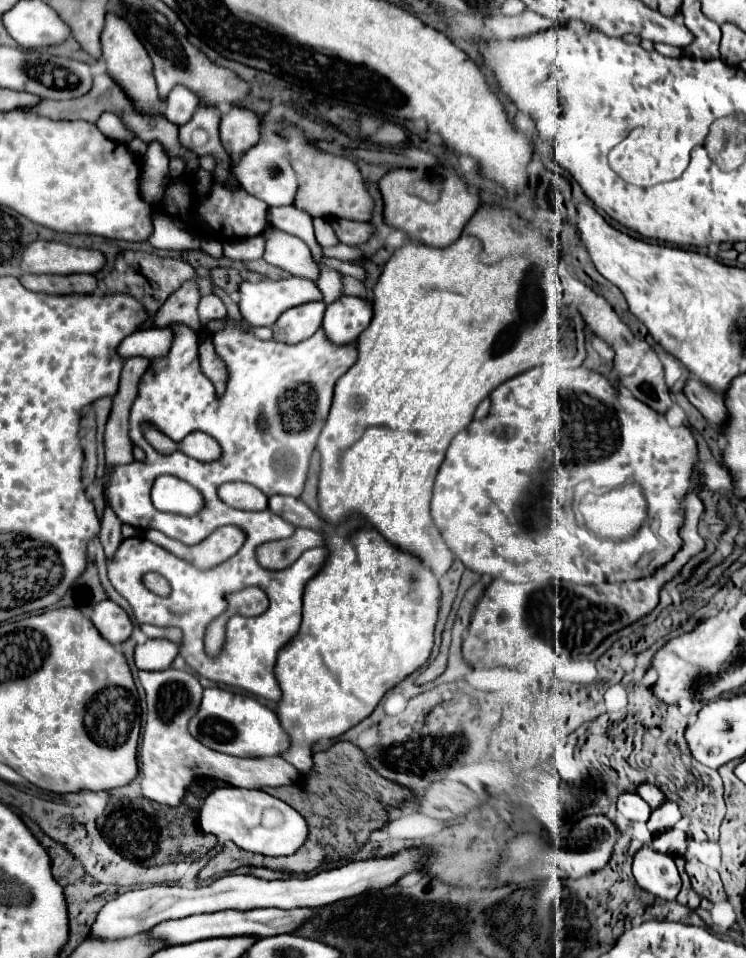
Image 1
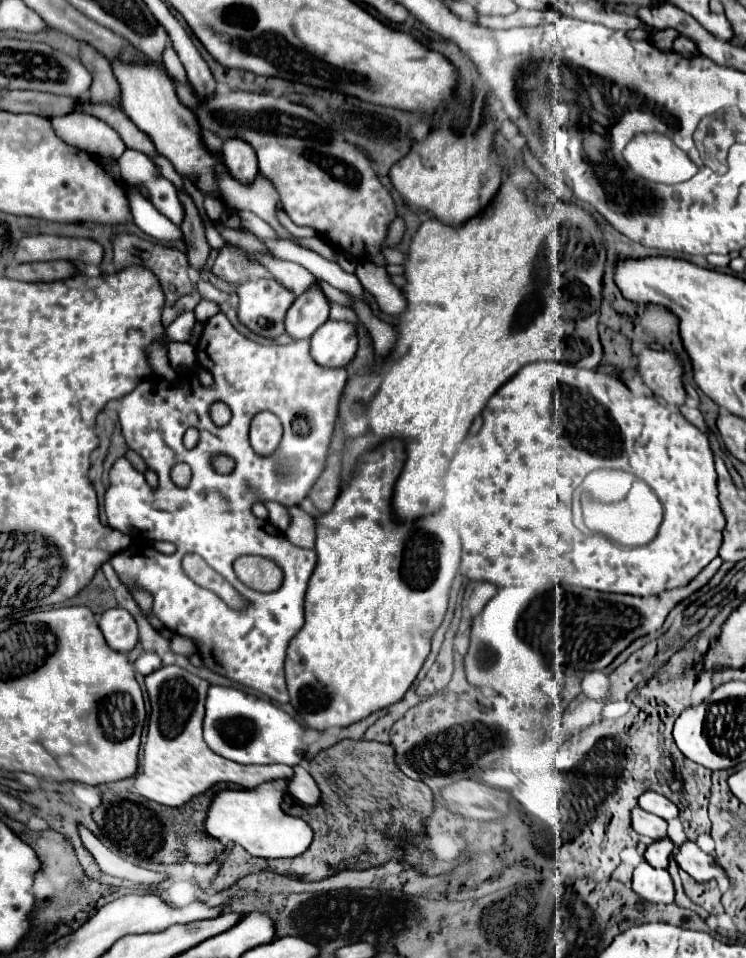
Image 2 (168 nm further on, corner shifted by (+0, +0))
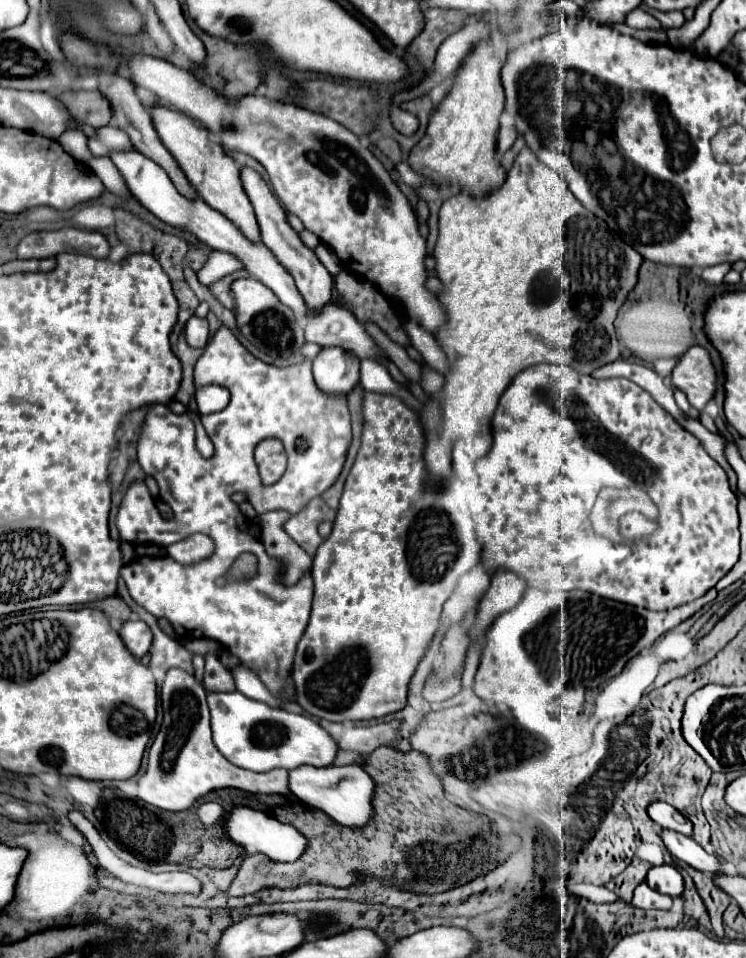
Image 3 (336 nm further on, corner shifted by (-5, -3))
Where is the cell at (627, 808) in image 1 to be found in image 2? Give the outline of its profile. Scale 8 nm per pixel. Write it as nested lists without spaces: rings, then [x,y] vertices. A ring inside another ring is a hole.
[[[640,806],[634,808],[634,812],[632,812],[632,826],[634,826],[634,830],[638,834],[648,836],[652,840],[660,840],[660,838],[668,836],[668,832],[666,832],[666,828],[668,828],[666,820],[662,820],[662,818],[658,818],[654,814],[644,812]]]

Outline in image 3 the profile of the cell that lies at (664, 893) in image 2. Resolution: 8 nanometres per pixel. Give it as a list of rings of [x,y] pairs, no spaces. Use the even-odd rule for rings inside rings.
[[[643,881],[641,885],[637,885],[631,903],[633,903],[635,907],[641,907],[641,909],[671,909],[673,897],[663,895],[663,893],[659,893],[659,891],[653,891],[653,889]]]

